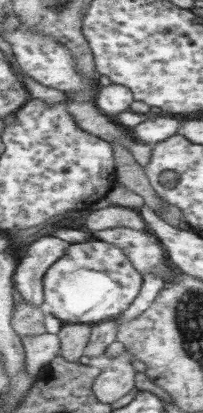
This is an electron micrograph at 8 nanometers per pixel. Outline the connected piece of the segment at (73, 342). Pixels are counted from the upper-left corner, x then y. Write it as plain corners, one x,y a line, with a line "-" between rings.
66,323
60,331
62,340
62,353
60,356
68,362
78,362
86,353
92,339
92,331
95,330
90,324

